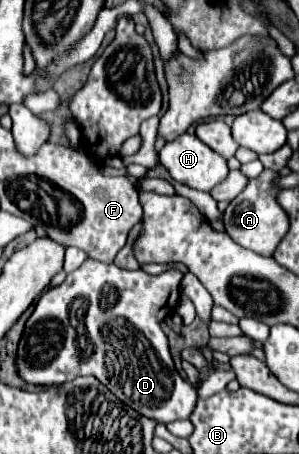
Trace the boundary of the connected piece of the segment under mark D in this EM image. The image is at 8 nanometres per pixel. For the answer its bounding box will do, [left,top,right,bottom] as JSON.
[16,259,196,425]

